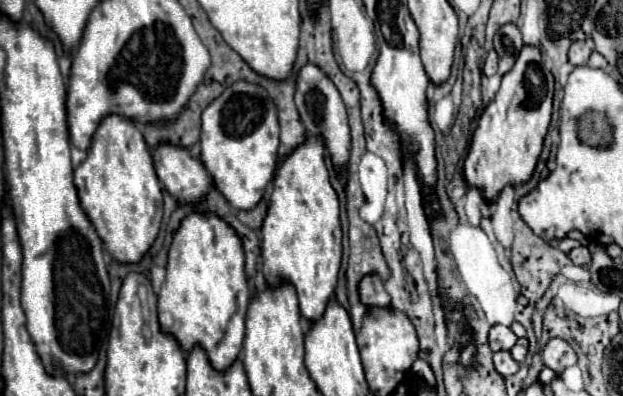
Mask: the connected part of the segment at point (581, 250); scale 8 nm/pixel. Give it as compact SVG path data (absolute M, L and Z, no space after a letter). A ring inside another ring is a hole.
M579 246L579 248L573 248L573 250L569 252L569 258L571 258L571 262L573 262L573 264L577 264L577 266L587 266L587 264L591 262L591 256L589 256L589 250L587 250L585 246Z

